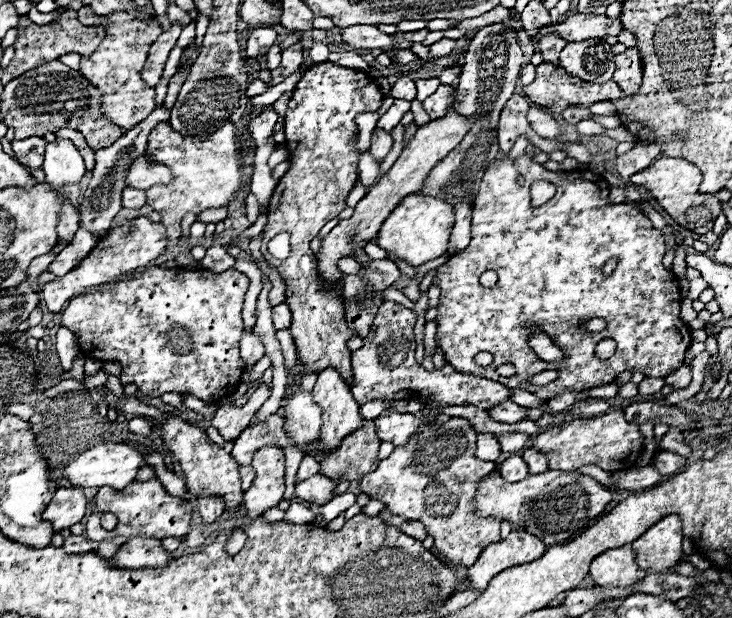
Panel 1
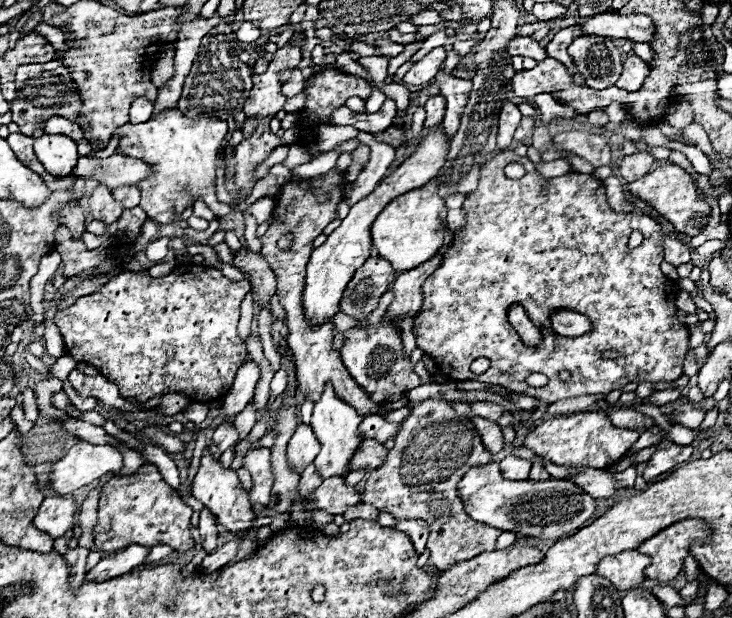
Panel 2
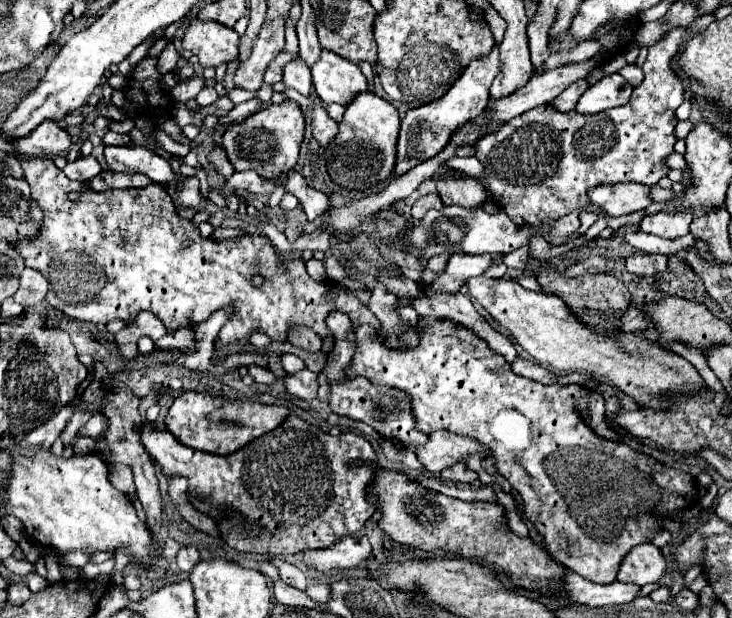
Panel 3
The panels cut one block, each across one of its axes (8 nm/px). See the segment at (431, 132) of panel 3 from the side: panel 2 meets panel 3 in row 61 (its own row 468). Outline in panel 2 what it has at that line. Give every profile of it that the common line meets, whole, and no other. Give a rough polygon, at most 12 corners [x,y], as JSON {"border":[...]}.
{"border":[[570,480],[460,482],[476,522],[540,540],[574,534],[596,500]]}

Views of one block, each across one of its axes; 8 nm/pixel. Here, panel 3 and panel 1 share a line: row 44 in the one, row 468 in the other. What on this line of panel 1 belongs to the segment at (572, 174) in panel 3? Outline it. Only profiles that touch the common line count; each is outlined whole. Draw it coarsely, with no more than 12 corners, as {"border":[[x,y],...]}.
{"border":[[662,450],[652,466],[664,476],[678,474],[684,456]]}

